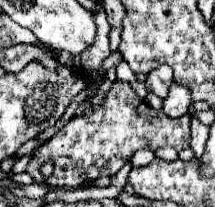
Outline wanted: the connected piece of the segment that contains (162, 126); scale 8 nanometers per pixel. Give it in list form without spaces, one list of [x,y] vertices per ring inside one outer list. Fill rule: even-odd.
[[[115,82],[101,104],[87,116],[71,118],[49,142],[45,142],[33,160],[27,166],[27,172],[35,182],[41,182],[41,164],[51,160],[55,164],[55,172],[51,178],[45,178],[49,186],[69,186],[77,188],[81,184],[95,182],[101,176],[115,176],[125,162],[133,156],[133,152],[141,149],[156,151],[161,146],[173,146],[177,152],[189,148],[189,130],[191,116],[169,118],[161,110],[153,110],[145,100],[141,100],[127,82]]]

